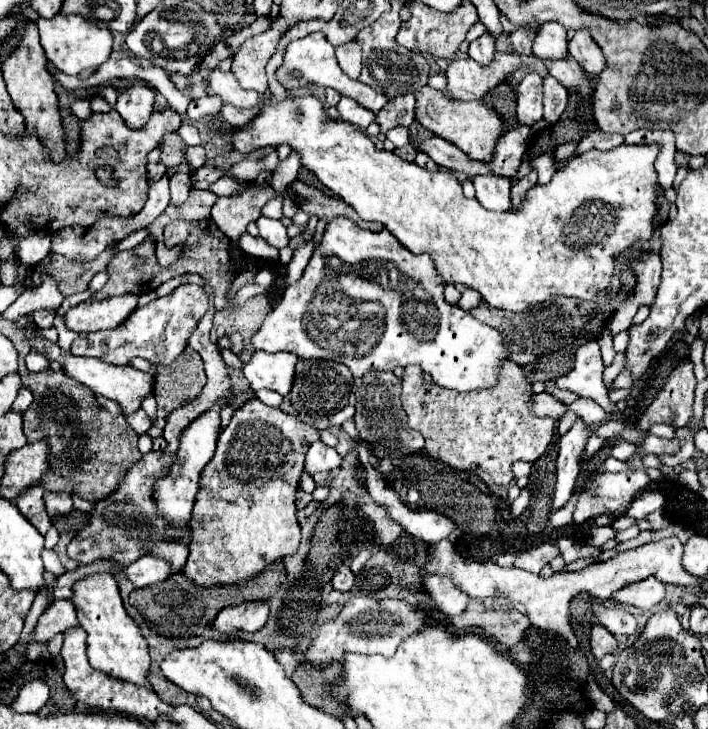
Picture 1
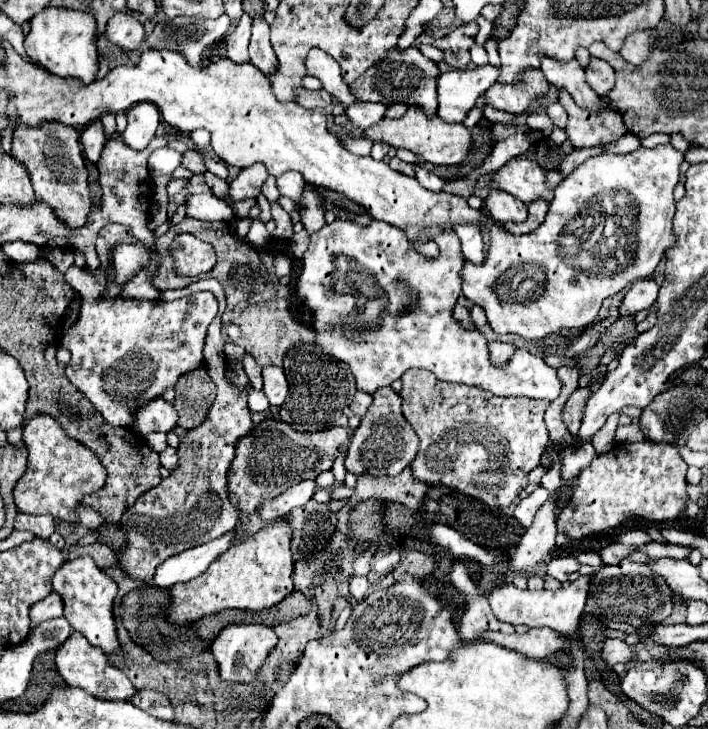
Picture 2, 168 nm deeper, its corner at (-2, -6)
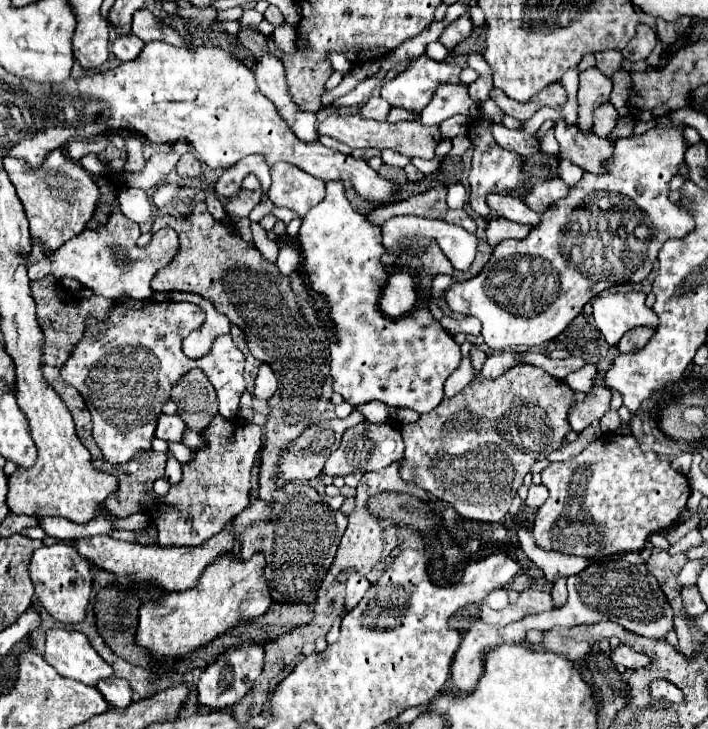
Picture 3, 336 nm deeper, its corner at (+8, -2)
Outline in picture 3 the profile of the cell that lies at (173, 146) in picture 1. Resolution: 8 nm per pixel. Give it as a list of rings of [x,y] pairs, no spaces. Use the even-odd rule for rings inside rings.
[[[187,152],[181,156],[181,160],[177,162],[177,174],[183,178],[197,178],[203,174],[201,170],[201,162],[193,152]]]

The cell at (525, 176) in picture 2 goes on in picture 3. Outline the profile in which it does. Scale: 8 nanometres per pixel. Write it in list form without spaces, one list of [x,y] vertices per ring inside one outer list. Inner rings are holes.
[[[547,178],[539,184],[535,184],[529,194],[525,194],[521,200],[535,212],[543,212],[547,206],[551,206],[553,202],[557,202],[559,198],[563,198],[563,194],[569,192],[569,186],[561,180],[561,178]]]

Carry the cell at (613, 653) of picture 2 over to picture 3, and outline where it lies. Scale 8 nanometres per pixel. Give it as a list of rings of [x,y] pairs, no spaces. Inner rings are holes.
[[[619,644],[617,648],[611,648],[609,656],[615,664],[623,664],[625,668],[631,668],[631,670],[643,668],[643,666],[649,664],[649,658],[645,654],[639,654],[639,652],[635,652],[635,650],[631,650],[629,646],[623,646],[623,644]]]

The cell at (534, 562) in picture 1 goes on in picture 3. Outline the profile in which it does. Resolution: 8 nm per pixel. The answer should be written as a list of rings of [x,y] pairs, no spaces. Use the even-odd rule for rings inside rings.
[[[515,522],[515,530],[521,549],[543,570],[549,582],[557,582],[561,576],[579,574],[589,564],[589,558],[583,558],[583,556],[569,556],[569,554],[561,554],[555,550],[539,548],[534,543],[531,528],[523,522]]]

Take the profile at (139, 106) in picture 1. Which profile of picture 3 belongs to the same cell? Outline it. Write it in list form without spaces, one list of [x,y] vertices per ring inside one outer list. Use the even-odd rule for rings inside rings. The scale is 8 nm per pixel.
[[[123,132],[121,138],[125,140],[125,148],[127,148],[127,160],[125,160],[123,170],[125,172],[139,172],[139,170],[143,170],[145,160],[143,160],[143,140],[141,140],[141,136]]]

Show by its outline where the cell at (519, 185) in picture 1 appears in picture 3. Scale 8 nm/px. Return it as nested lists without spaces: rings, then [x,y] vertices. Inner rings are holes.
[[[489,220],[487,226],[487,242],[491,246],[495,246],[497,242],[505,240],[505,238],[517,238],[523,240],[527,234],[531,232],[529,224],[519,224],[519,222],[511,222],[511,220]]]

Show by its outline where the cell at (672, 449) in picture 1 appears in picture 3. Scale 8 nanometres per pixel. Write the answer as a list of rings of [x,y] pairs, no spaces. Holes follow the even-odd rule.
[[[603,434],[601,438],[591,442],[579,456],[573,456],[565,462],[551,462],[541,472],[541,478],[549,488],[549,498],[537,510],[533,522],[537,546],[545,550],[559,550],[565,554],[589,556],[595,560],[603,560],[621,552],[641,550],[649,534],[667,530],[679,522],[691,494],[687,476],[673,470],[667,458],[661,458],[655,452],[641,452],[637,440],[631,434]]]

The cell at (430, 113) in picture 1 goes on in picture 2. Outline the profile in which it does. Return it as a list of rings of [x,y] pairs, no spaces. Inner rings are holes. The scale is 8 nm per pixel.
[[[409,106],[407,114],[399,120],[383,118],[379,124],[367,128],[361,134],[361,138],[369,138],[371,142],[383,142],[389,144],[391,148],[407,148],[413,154],[421,156],[425,162],[445,164],[445,166],[461,164],[469,156],[469,148],[471,148],[471,132],[463,124],[447,124],[439,116],[427,118],[415,106]]]

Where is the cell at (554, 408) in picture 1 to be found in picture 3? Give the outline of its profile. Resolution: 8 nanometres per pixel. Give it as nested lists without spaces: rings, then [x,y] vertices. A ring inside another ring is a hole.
[[[593,386],[589,392],[585,392],[585,398],[577,402],[569,412],[571,430],[579,434],[593,420],[599,420],[609,410],[609,400],[611,392],[605,390],[605,386]]]

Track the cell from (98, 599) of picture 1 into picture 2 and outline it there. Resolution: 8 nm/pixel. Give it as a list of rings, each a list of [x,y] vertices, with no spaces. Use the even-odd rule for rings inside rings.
[[[81,556],[75,560],[63,562],[59,570],[55,570],[51,584],[53,584],[53,590],[63,598],[65,618],[71,624],[71,628],[81,632],[89,640],[89,644],[99,646],[107,656],[117,654],[119,640],[115,632],[115,620],[111,614],[113,598],[117,594],[117,584],[113,582],[113,578],[109,578],[101,568],[97,568],[91,556]]]

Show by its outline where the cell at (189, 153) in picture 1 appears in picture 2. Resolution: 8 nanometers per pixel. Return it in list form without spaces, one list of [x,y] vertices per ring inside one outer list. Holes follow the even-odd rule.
[[[207,172],[205,174],[205,180],[207,180],[207,186],[211,188],[211,192],[217,196],[217,198],[221,198],[221,200],[229,200],[229,184],[227,182],[223,182],[221,178],[217,178],[215,174],[211,174],[211,172]]]

